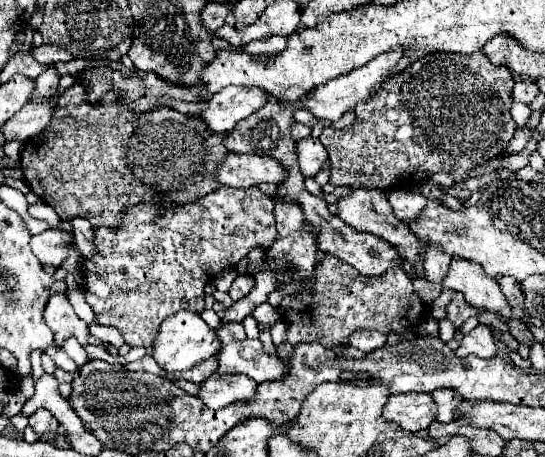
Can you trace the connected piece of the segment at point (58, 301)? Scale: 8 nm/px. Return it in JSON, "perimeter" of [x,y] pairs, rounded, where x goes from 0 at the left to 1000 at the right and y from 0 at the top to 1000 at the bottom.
{"perimeter":[[[117,639],[92,643],[81,700],[84,700],[84,713],[99,726],[99,740],[106,753],[114,753],[114,744],[128,735],[136,735],[150,757],[161,753],[161,713],[136,687],[125,661],[125,648]]]}

